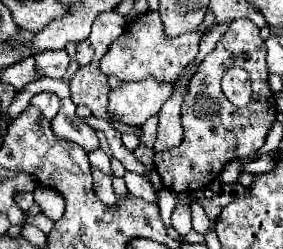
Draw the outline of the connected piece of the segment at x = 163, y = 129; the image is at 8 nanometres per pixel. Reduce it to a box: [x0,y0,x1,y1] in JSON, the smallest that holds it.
[154,85,186,153]

